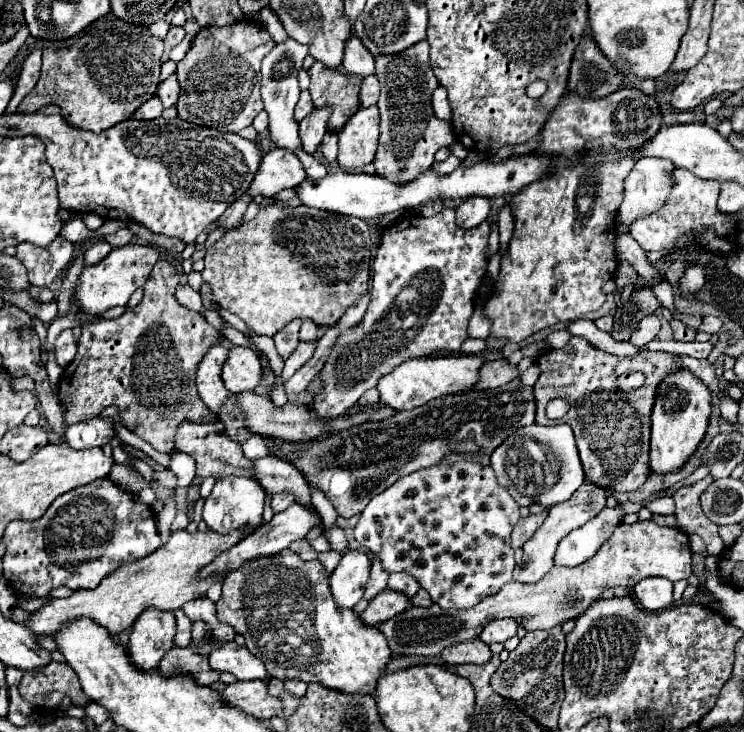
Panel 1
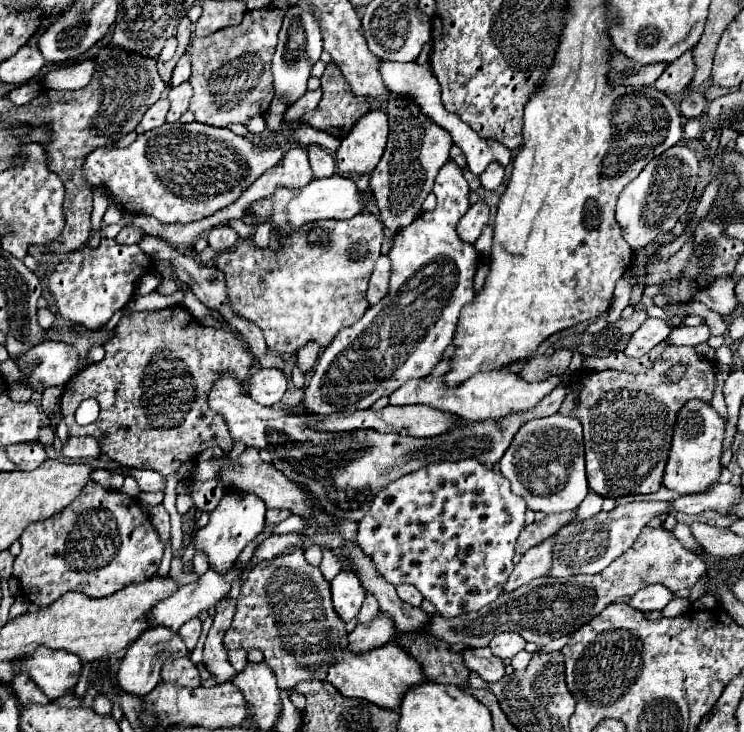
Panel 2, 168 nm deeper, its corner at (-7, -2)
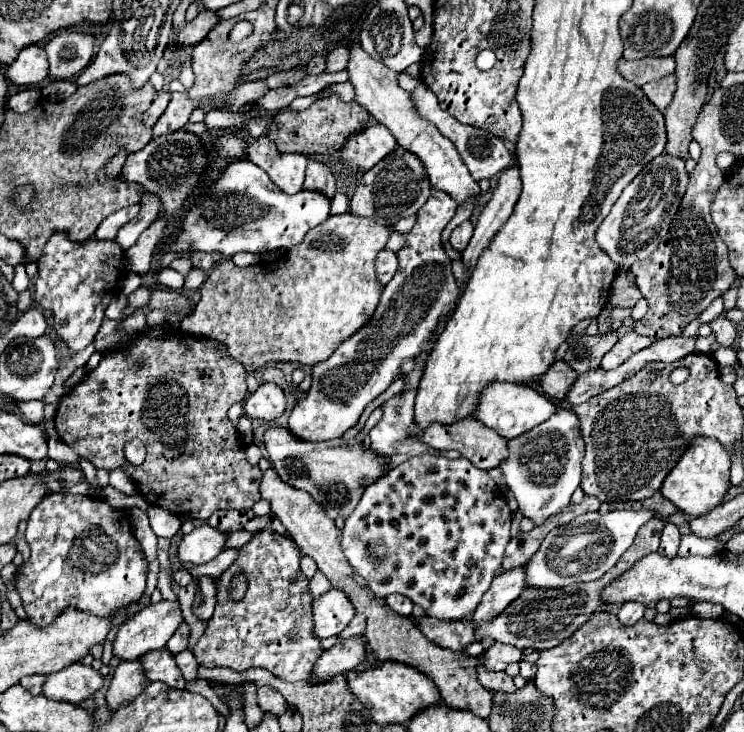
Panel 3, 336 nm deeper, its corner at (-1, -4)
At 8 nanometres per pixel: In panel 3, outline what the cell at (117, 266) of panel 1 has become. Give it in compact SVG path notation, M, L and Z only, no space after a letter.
M55 231L45 245L43 255L37 259L37 281L35 299L41 307L53 311L55 331L59 339L71 349L85 349L97 335L101 321L105 317L105 307L111 297L119 291L121 277L125 275L123 251L115 241L89 239L83 243L73 243L65 231Z

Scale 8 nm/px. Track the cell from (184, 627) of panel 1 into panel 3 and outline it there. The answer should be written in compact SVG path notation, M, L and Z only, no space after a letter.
M181 623L177 627L177 631L175 631L175 635L167 641L167 649L173 655L177 655L177 653L181 653L181 651L187 649L187 643L189 643L189 625L187 623Z

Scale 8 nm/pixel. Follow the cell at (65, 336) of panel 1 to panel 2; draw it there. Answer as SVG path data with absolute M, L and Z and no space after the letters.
M45 341L15 363L29 377L27 385L41 391L41 387L65 385L79 371L79 353L69 343Z

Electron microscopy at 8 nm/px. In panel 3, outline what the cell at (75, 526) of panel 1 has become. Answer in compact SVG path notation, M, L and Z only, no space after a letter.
M49 493L29 515L25 537L31 547L31 557L17 575L17 591L29 619L35 625L45 627L53 623L53 619L57 619L57 615L69 607L97 617L111 617L119 609L139 601L145 593L147 559L137 549L131 519L125 511L111 509L103 499L89 495Z

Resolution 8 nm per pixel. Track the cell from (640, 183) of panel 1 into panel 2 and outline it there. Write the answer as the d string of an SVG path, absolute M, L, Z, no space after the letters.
M675 145L663 153L663 157L653 157L647 167L635 177L621 193L617 201L617 223L623 231L623 239L631 249L645 247L655 239L659 231L671 231L681 215L687 211L693 197L699 173L697 153L689 147Z

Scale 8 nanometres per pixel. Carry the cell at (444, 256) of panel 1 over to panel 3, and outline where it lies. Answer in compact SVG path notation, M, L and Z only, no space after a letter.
M431 191L427 203L415 215L417 221L415 221L413 229L405 235L405 239L409 241L409 247L405 247L405 249L401 249L397 253L399 271L385 285L379 307L373 313L371 321L365 327L361 327L361 331L357 331L357 335L343 341L327 361L313 365L313 373L311 373L313 375L313 385L307 391L305 399L295 405L295 409L293 409L291 417L289 417L289 431L297 439L305 439L305 441L311 441L311 443L331 441L331 439L341 437L347 429L355 427L361 413L365 411L365 407L373 399L377 399L401 375L399 365L405 359L417 357L421 345L433 337L441 317L449 315L453 311L453 307L457 303L457 297L459 297L459 289L457 289L455 277L451 273L451 259L447 257L445 249L441 247L441 231L451 221L455 211L457 211L457 203L453 203L453 199L447 193Z

